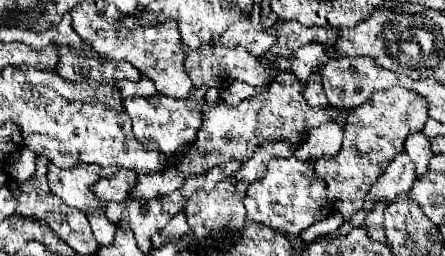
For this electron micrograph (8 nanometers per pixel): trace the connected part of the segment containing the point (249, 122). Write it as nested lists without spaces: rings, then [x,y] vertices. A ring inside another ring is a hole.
[[[281,72],[281,74],[277,74],[277,78],[271,82],[271,86],[263,94],[245,98],[237,106],[231,106],[225,100],[217,100],[213,106],[205,102],[203,110],[201,110],[203,124],[197,132],[195,142],[189,148],[189,152],[179,156],[177,166],[167,166],[161,172],[149,172],[149,174],[139,176],[139,182],[137,182],[135,190],[131,192],[131,198],[149,200],[149,198],[159,198],[163,194],[171,194],[171,192],[179,190],[187,178],[201,176],[207,170],[211,170],[223,162],[229,162],[229,160],[245,164],[249,158],[253,158],[255,150],[263,142],[285,140],[291,146],[297,146],[299,142],[303,142],[307,138],[307,134],[313,128],[317,128],[325,122],[335,122],[341,128],[347,126],[347,116],[351,110],[337,108],[331,104],[311,108],[303,96],[303,90],[305,90],[305,82],[299,82],[293,72]]]

